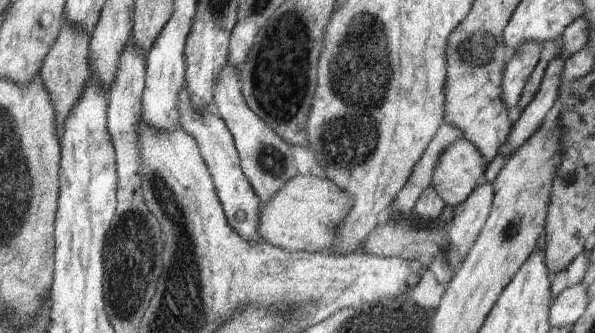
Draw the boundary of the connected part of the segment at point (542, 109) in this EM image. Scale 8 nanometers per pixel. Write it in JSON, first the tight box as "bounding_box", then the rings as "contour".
{"bounding_box":[518,66,563,130],"contour":[[[546,66],[538,90],[518,117],[518,130],[536,130],[557,101],[563,66]]]}

